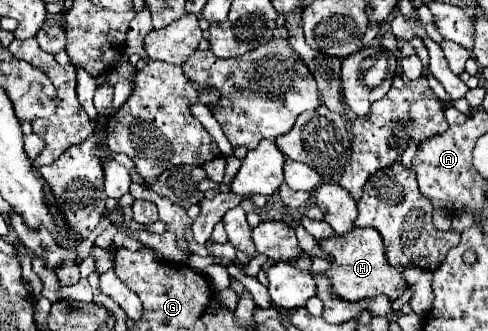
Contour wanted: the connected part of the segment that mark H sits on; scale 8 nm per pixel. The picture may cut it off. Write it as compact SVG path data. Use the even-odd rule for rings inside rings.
M354 227L354 231L346 235L332 235L330 239L324 239L320 247L334 257L332 269L326 271L326 275L332 279L332 291L346 301L360 301L378 295L386 295L394 301L408 289L408 283L402 275L404 267L402 265L394 267L388 263L382 237L376 229Z

